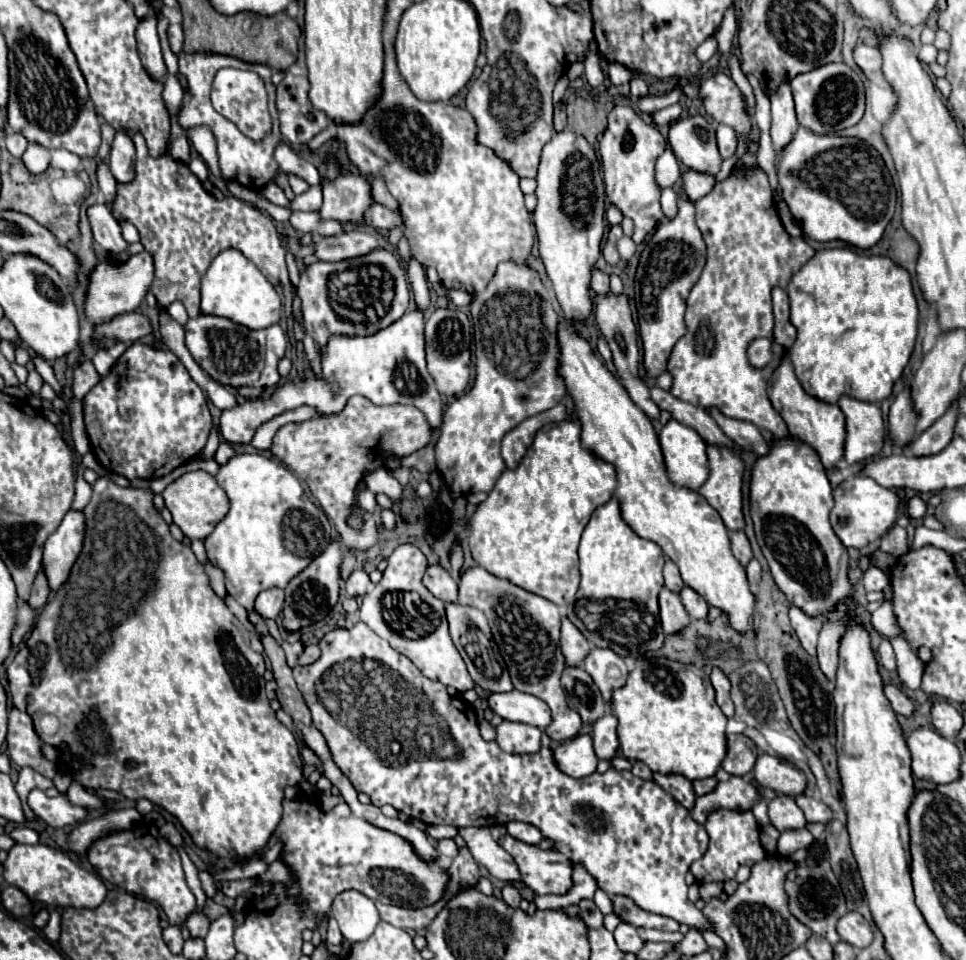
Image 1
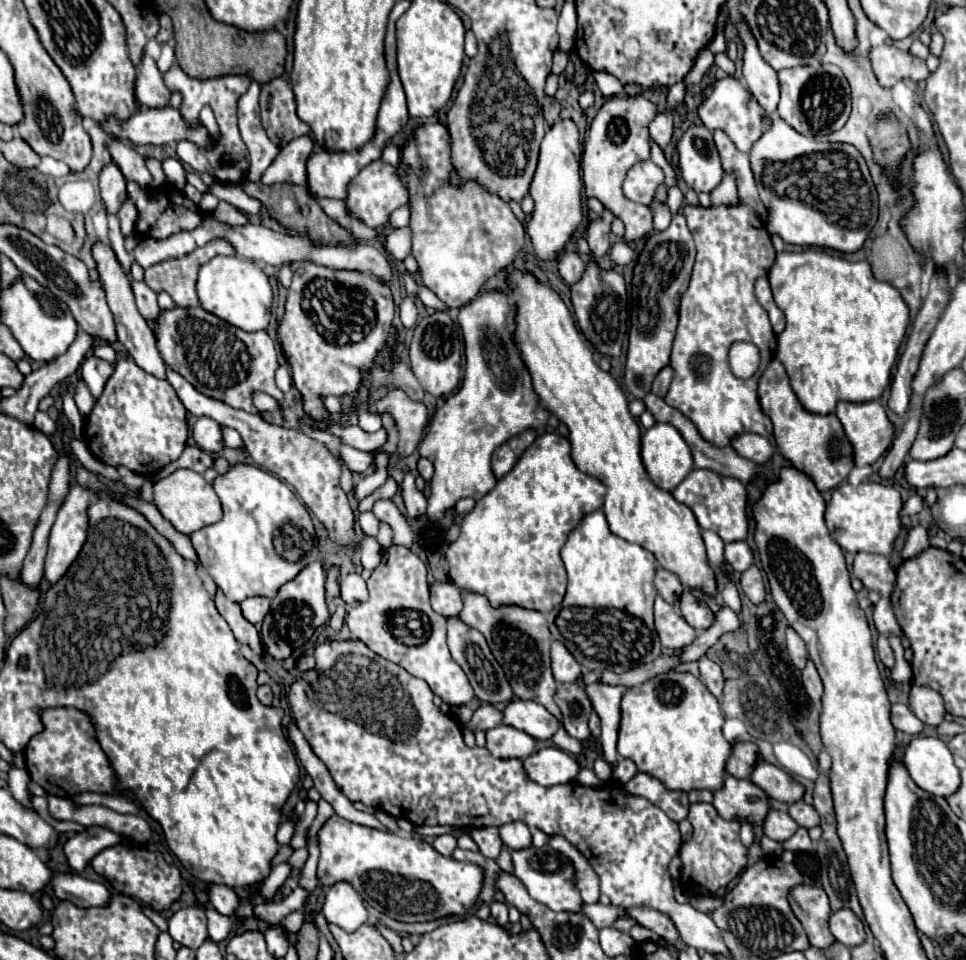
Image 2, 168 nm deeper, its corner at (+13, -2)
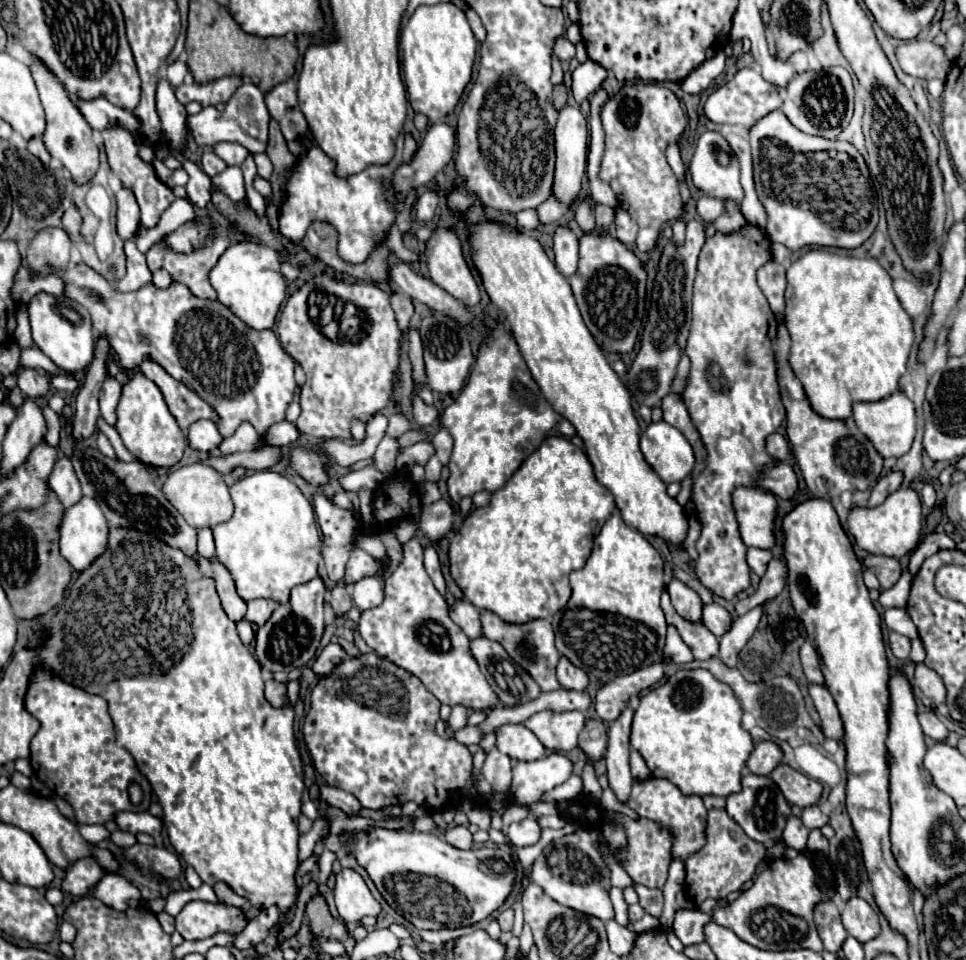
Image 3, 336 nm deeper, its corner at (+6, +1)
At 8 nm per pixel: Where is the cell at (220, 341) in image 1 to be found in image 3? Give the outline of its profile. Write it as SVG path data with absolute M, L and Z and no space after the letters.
M76 263L70 269L58 271L58 275L64 281L64 295L88 309L92 317L92 327L102 337L108 337L108 345L114 349L124 369L138 367L144 357L150 357L160 363L174 379L182 381L188 389L194 389L200 399L204 399L216 409L216 413L220 415L218 429L222 437L234 435L242 421L250 421L260 435L264 435L272 423L284 421L284 411L292 401L296 389L294 359L282 349L274 331L256 331L248 327L222 303L198 299L190 293L186 285L180 283L172 283L168 289L158 289L150 283L138 291L122 293L116 291L102 275L98 275L86 263Z

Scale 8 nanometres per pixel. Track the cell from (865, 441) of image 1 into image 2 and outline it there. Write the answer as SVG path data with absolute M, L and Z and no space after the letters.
M879 400L863 404L839 402L835 414L845 428L849 442L853 444L855 466L873 464L889 450L895 426L889 422Z

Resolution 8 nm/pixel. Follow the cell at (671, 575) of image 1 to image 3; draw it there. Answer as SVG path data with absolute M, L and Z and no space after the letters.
M672 577L672 581L666 585L666 591L668 591L672 605L678 611L678 615L682 615L688 621L700 621L702 619L702 605L704 603L694 589L690 589L680 579Z

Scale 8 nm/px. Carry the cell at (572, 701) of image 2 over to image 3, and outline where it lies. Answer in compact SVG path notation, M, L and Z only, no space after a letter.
M586 719L586 725L584 725L584 729L582 729L580 737L578 737L580 749L592 761L596 761L596 759L600 759L604 755L606 741L608 741L608 737L606 737L604 723L600 719Z

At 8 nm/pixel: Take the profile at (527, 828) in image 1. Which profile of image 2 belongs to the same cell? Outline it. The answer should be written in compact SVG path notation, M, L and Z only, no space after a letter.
M511 822L511 824L501 826L499 836L501 836L503 844L509 846L511 850L521 850L521 848L531 846L531 832L525 822Z

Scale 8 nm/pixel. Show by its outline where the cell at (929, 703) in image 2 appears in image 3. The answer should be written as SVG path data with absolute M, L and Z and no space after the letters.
M924 663L916 665L916 677L912 683L914 691L918 691L918 699L924 707L936 709L946 701L946 687L936 671L928 669Z

